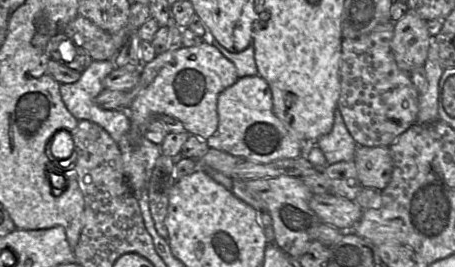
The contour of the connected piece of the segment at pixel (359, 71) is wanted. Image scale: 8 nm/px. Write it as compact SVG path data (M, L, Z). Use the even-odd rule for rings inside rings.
M389 20L359 38L342 40L339 66L340 96L337 108L350 135L358 146L389 147L417 119L419 93L411 82L410 73L398 68L391 50L395 23Z

